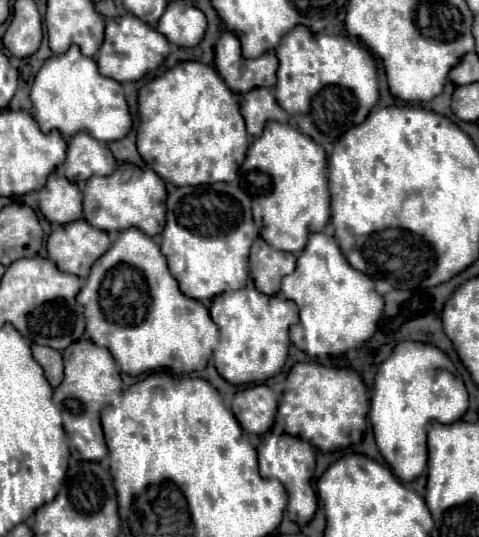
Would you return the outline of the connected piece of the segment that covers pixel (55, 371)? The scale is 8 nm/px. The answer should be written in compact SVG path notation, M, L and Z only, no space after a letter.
M33 345L33 357L43 367L45 377L49 379L51 387L57 387L63 381L63 359L61 353L43 345Z

